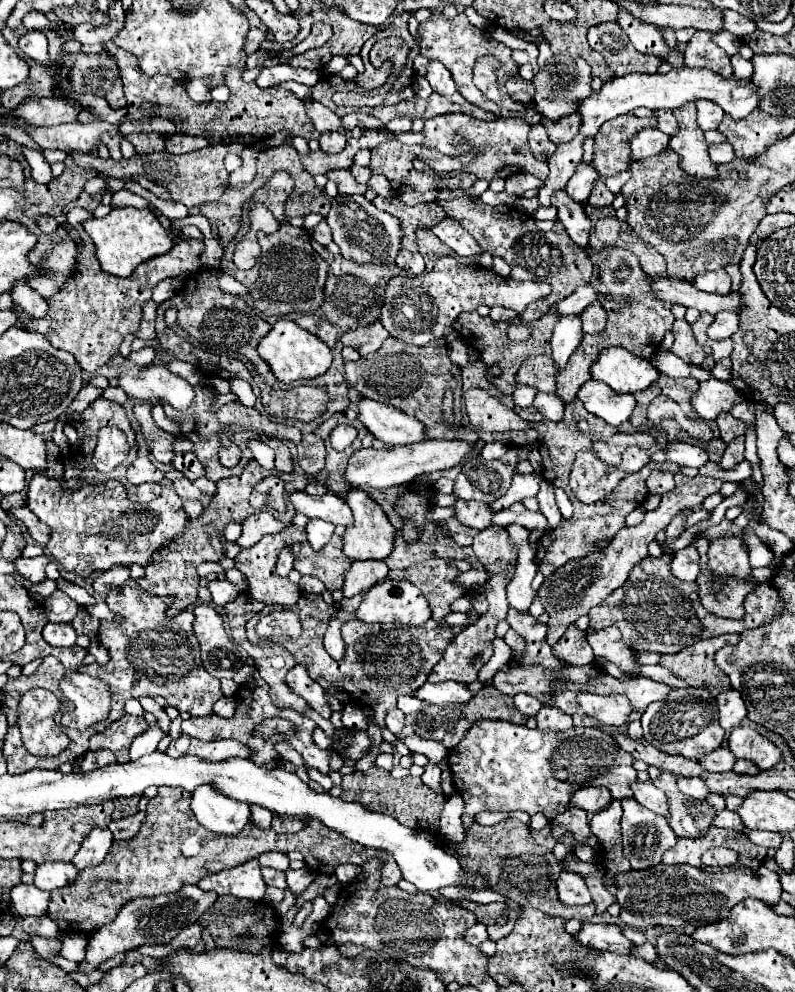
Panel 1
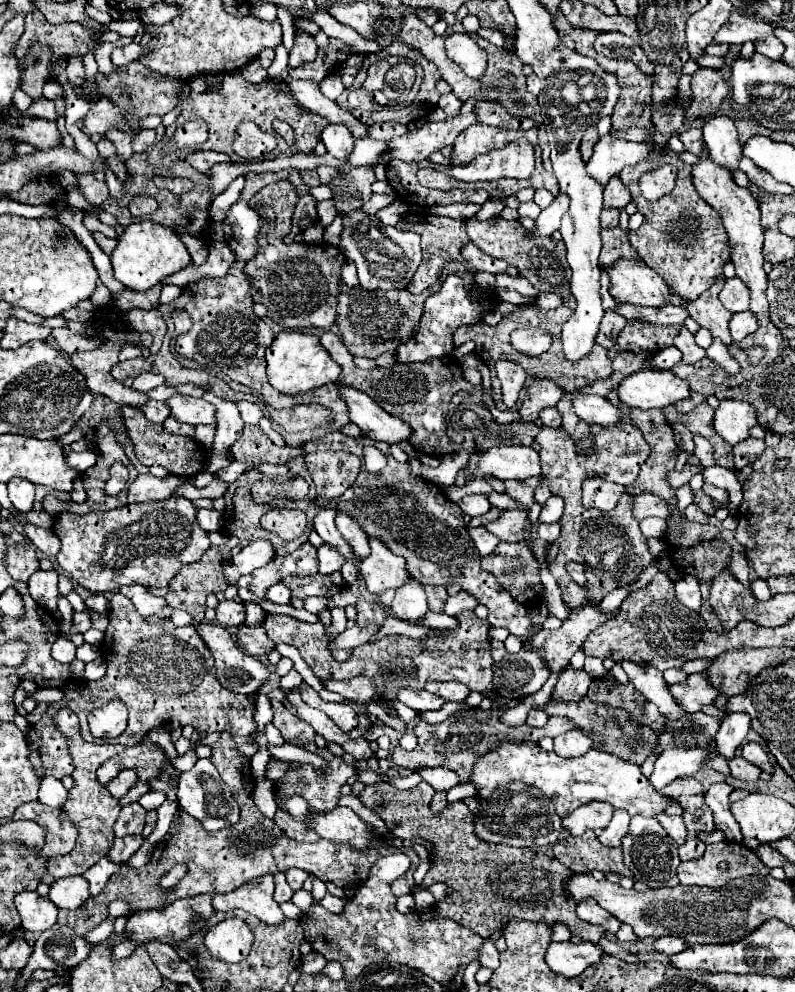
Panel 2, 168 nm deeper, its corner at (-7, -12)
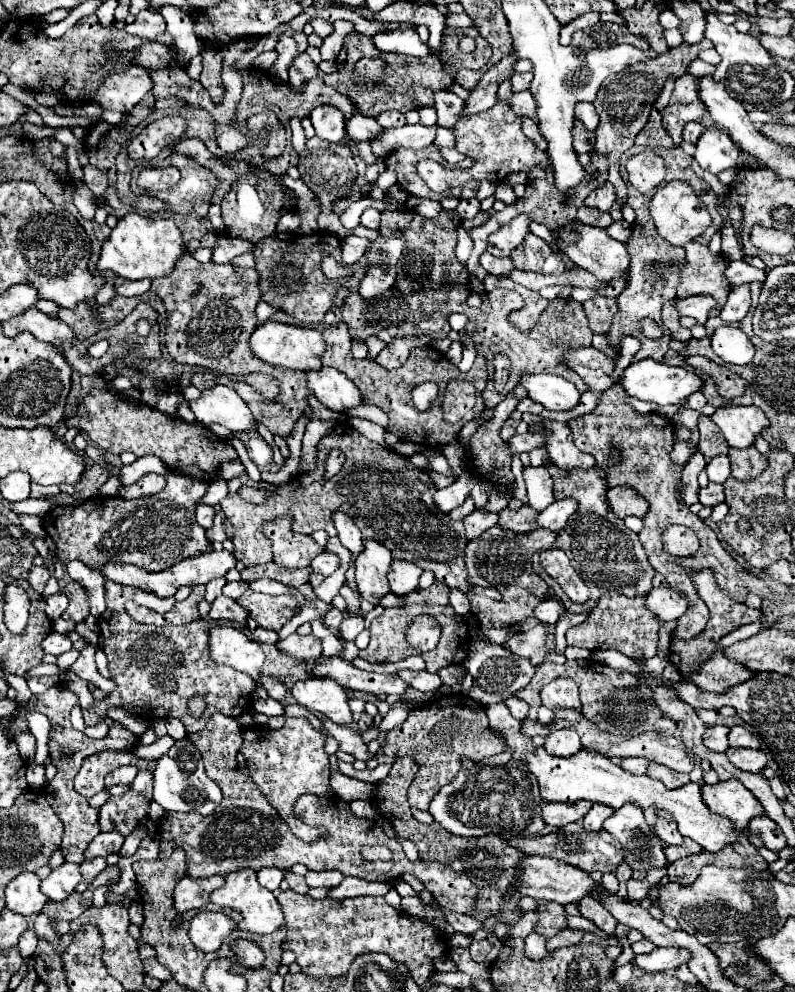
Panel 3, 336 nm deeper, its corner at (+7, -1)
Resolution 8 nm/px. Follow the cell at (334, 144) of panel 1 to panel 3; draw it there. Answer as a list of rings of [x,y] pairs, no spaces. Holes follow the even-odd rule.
[[[318,106],[310,112],[312,126],[316,130],[316,136],[326,142],[340,142],[346,134],[344,130],[344,116],[334,106]]]

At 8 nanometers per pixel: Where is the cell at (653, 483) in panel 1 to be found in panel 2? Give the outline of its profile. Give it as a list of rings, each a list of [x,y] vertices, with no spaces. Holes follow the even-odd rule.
[[[642,493],[634,497],[634,515],[638,517],[638,521],[646,519],[646,517],[662,517],[668,519],[670,511],[666,507],[664,501],[660,501],[656,495],[652,493]]]

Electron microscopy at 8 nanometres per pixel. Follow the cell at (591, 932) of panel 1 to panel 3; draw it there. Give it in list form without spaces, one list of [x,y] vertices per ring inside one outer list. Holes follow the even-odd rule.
[[[532,932],[530,936],[526,936],[526,956],[530,960],[542,960],[550,954],[550,950],[546,948],[546,938]]]

